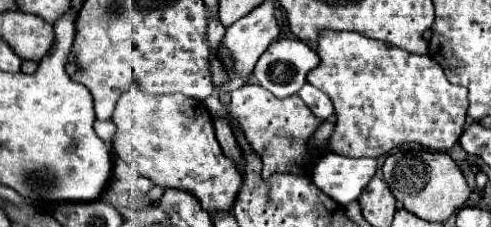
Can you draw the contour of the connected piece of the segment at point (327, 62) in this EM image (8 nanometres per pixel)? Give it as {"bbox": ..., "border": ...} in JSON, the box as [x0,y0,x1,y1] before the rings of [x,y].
{"bbox":[308,31,468,157],"border":[[[324,31],[318,39],[320,65],[308,73],[308,83],[324,91],[336,109],[336,127],[328,139],[328,149],[344,157],[380,157],[404,143],[420,143],[432,151],[444,151],[458,143],[462,135],[468,91],[452,85],[442,67],[430,55],[410,55],[398,47],[368,39],[352,31]]]}

